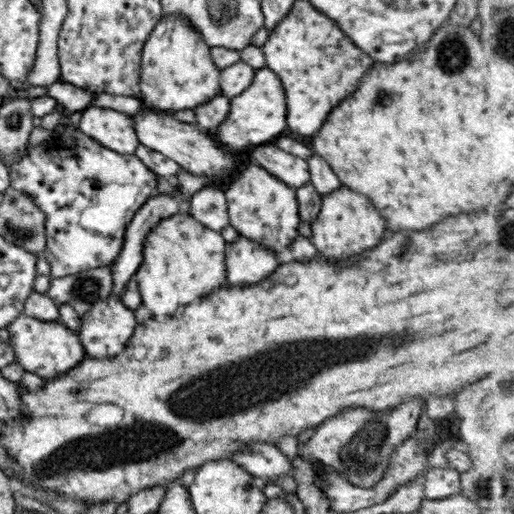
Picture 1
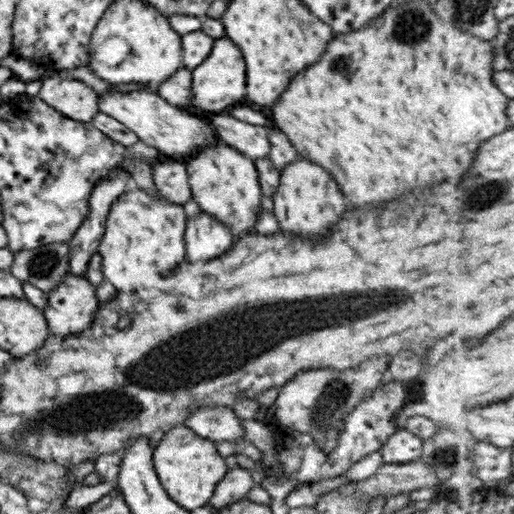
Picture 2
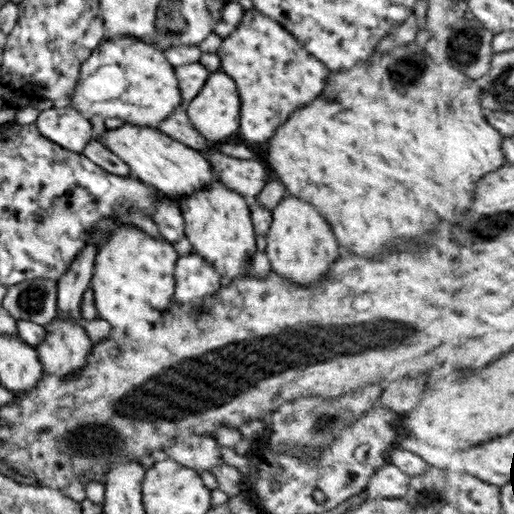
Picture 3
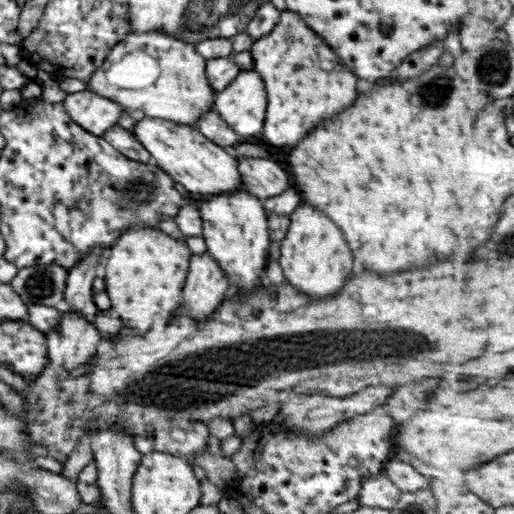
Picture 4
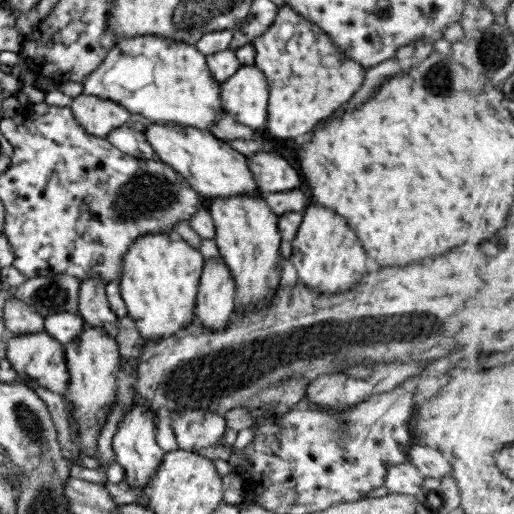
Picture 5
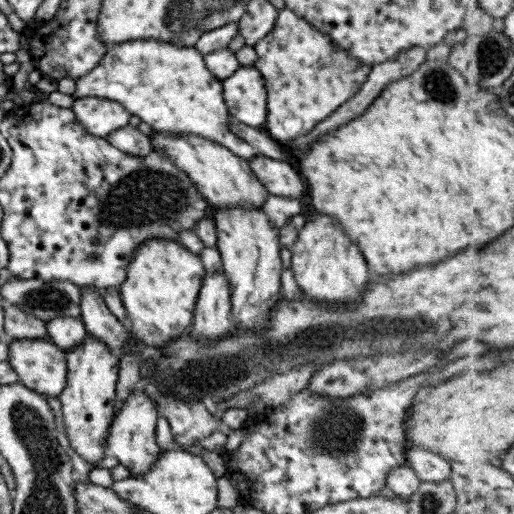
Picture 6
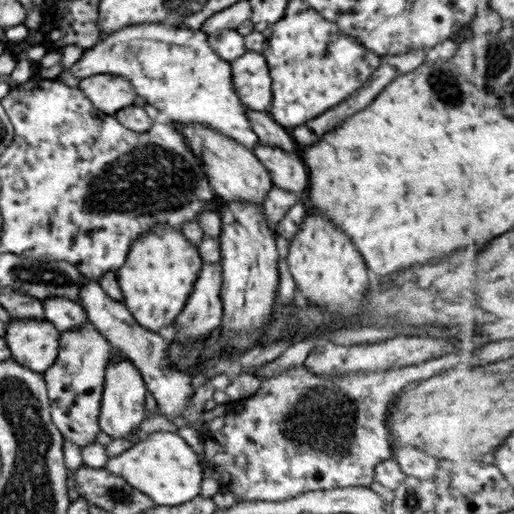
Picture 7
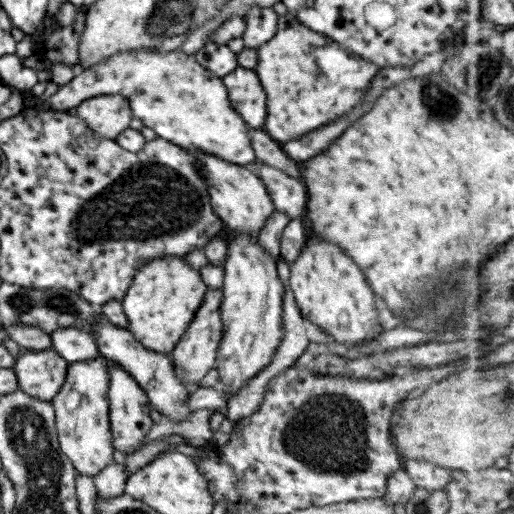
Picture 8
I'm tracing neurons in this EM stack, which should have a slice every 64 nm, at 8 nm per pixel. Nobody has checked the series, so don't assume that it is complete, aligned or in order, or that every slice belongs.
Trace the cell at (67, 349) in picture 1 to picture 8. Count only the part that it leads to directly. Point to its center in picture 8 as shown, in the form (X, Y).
(41, 373)

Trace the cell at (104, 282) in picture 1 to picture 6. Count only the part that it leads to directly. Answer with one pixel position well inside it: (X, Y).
(44, 299)

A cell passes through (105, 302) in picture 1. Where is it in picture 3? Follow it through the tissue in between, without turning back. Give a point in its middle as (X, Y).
(64, 350)

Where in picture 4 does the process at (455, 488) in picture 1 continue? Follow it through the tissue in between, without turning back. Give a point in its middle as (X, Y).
(379, 492)

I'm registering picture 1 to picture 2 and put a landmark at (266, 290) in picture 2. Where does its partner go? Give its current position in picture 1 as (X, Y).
(303, 323)

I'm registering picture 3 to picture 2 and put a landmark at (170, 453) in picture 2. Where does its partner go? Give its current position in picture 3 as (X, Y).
(160, 485)

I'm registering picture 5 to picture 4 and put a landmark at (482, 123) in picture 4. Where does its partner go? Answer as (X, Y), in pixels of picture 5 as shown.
(486, 102)

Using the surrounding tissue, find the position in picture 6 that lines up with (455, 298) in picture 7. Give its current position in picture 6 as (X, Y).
(459, 304)

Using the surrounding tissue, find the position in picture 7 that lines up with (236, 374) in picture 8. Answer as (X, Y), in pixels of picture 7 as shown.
(229, 357)

